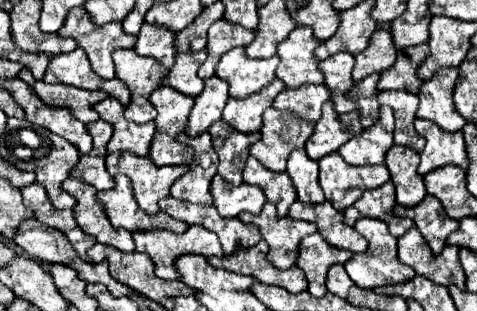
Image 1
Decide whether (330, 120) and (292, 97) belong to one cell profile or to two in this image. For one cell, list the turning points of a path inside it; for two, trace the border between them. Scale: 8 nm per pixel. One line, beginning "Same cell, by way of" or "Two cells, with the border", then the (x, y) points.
Two cells, with the border (315, 123), (320, 119), (321, 109), (323, 108), (323, 105), (326, 102), (331, 101)

